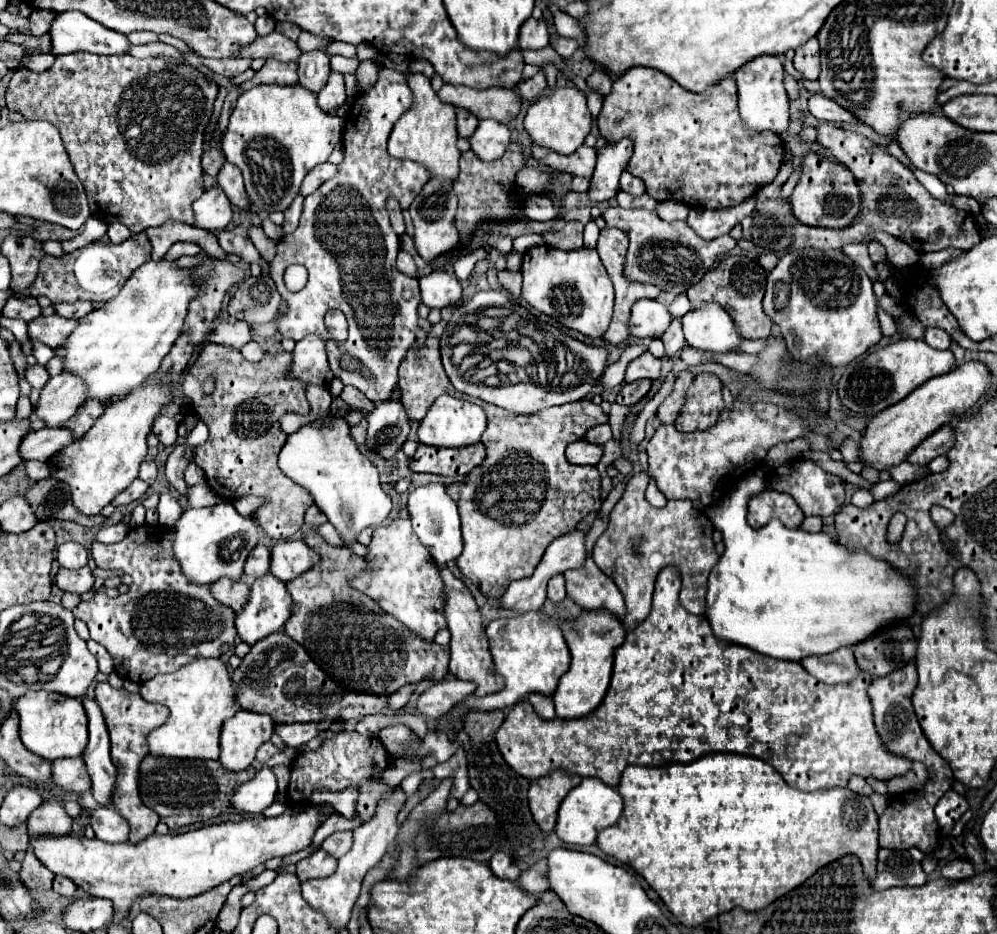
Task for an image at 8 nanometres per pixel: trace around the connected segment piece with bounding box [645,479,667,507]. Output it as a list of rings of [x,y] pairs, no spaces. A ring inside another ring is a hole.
[[[653,479],[649,481],[649,487],[647,487],[647,493],[645,493],[645,499],[647,499],[653,507],[665,507],[665,503],[667,503],[665,495],[655,487],[655,481],[653,481]]]

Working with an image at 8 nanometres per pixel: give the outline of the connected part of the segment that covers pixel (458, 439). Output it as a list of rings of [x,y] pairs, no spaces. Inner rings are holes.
[[[441,395],[435,399],[427,415],[419,423],[419,441],[425,445],[435,445],[435,447],[467,447],[473,443],[479,443],[483,431],[487,427],[487,417],[485,411],[469,401],[455,399],[451,395]]]

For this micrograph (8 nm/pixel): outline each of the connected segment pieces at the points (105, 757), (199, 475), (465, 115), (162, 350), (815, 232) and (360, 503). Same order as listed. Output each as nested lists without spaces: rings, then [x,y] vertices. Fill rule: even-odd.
[[[83,697],[83,707],[89,717],[89,743],[83,751],[83,761],[91,775],[91,783],[93,783],[91,793],[101,807],[109,807],[113,789],[117,785],[117,779],[115,779],[117,769],[109,755],[107,725],[105,725],[99,705],[93,699]]]
[[[191,463],[191,465],[187,467],[187,471],[185,471],[185,481],[187,481],[187,485],[203,483],[203,481],[205,481],[205,473],[203,473],[195,463]]]
[[[457,109],[457,131],[459,137],[471,137],[471,133],[477,129],[479,119],[467,111],[467,109]]]
[[[165,257],[159,261],[147,261],[147,265],[135,269],[133,277],[127,279],[117,297],[109,299],[101,309],[95,309],[87,317],[83,317],[79,327],[67,337],[67,355],[63,371],[81,377],[89,387],[89,397],[97,399],[109,399],[113,395],[137,387],[159,369],[163,357],[171,351],[173,343],[183,331],[183,321],[187,317],[189,303],[197,295],[199,287],[191,279],[191,269],[181,269]]]
[[[831,123],[819,125],[817,141],[831,151],[831,155],[841,161],[857,179],[857,185],[861,189],[861,219],[845,229],[819,229],[819,227],[807,227],[807,225],[795,225],[793,227],[793,245],[791,249],[841,249],[847,243],[859,243],[863,241],[865,233],[869,229],[881,229],[899,241],[911,245],[919,253],[931,253],[941,249],[971,249],[971,245],[981,241],[981,233],[973,221],[973,217],[963,211],[963,219],[959,217],[961,211],[953,205],[947,205],[935,197],[915,179],[913,171],[907,169],[903,163],[899,163],[893,155],[883,151],[883,147],[875,145],[867,137],[859,133],[845,131],[841,127],[835,127]]]
[[[327,415],[289,435],[279,453],[279,469],[313,495],[317,507],[349,543],[361,529],[379,527],[391,511],[391,499],[379,485],[377,467],[359,451],[343,417]]]

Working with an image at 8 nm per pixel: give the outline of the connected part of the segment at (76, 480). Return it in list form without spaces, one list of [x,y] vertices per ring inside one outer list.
[[[149,377],[147,385],[135,389],[129,397],[105,407],[103,417],[87,431],[81,441],[71,443],[67,449],[55,453],[47,465],[51,475],[63,479],[71,485],[73,505],[87,517],[99,515],[105,505],[109,505],[121,491],[125,491],[139,475],[139,465],[147,455],[147,433],[159,411],[173,401],[167,393],[171,377],[161,381]]]

